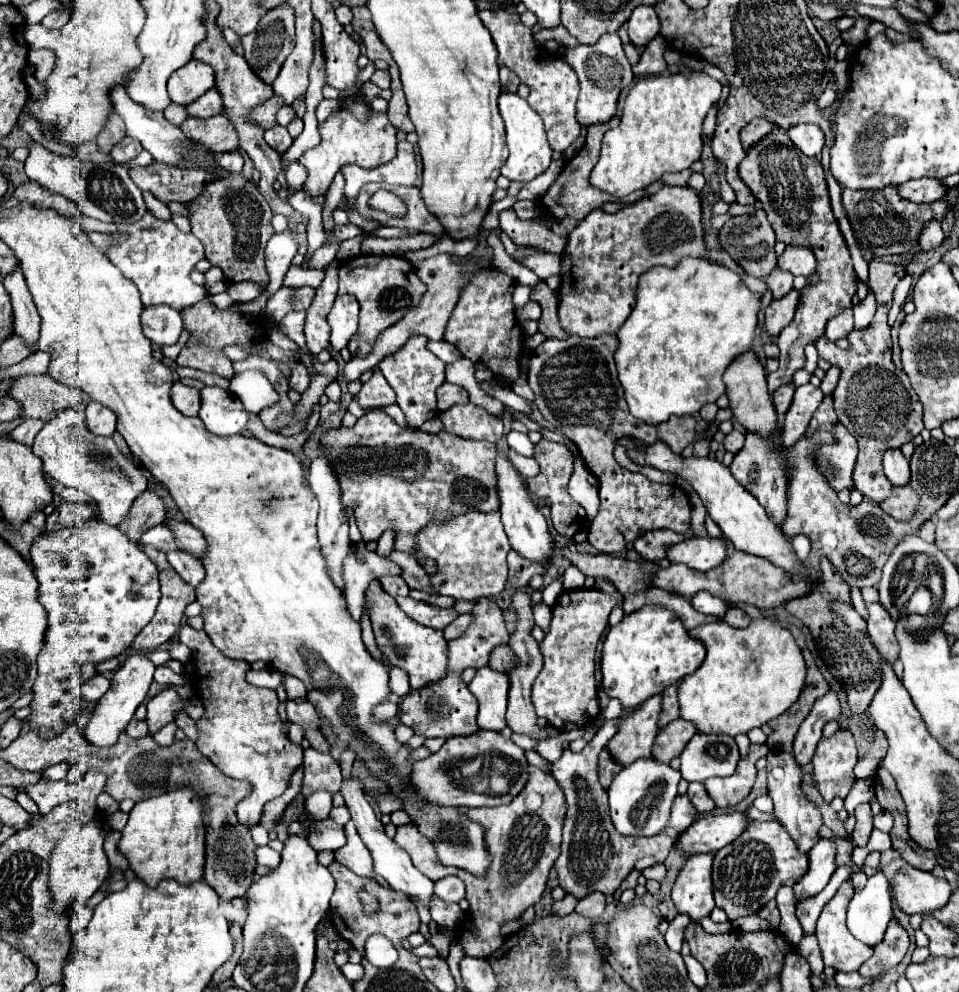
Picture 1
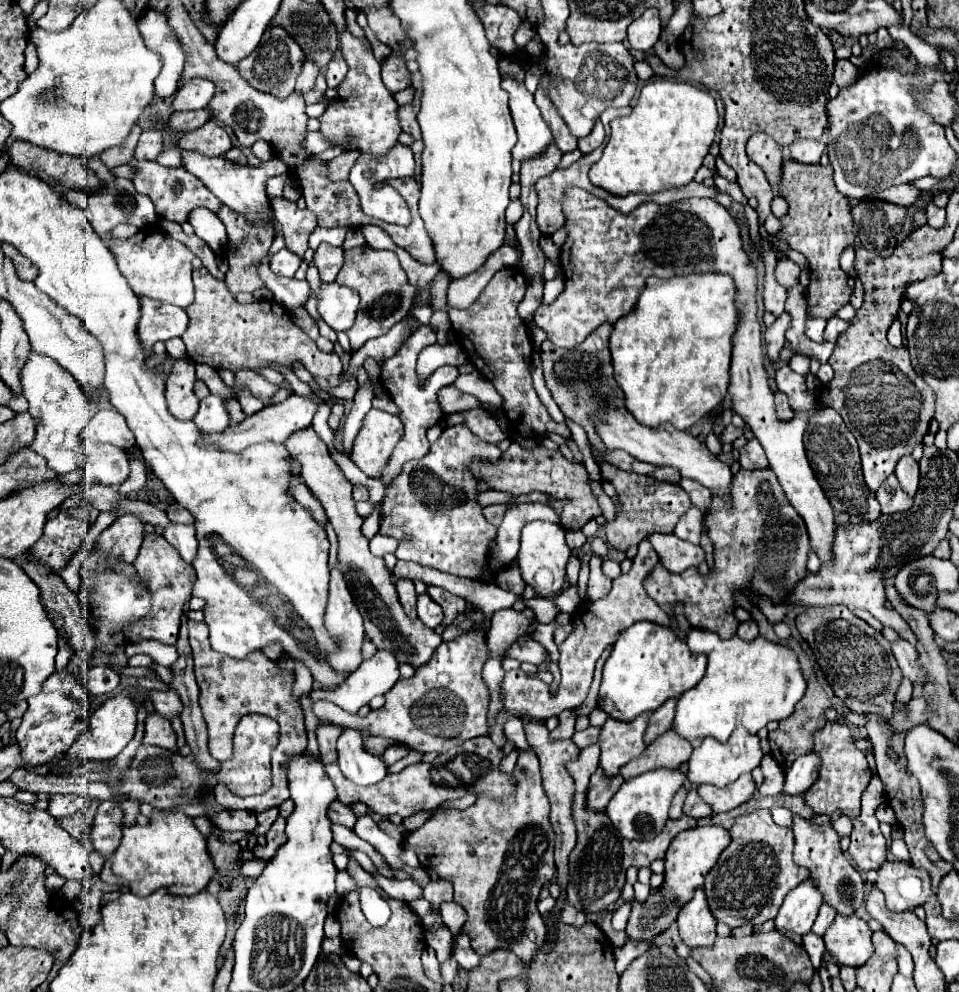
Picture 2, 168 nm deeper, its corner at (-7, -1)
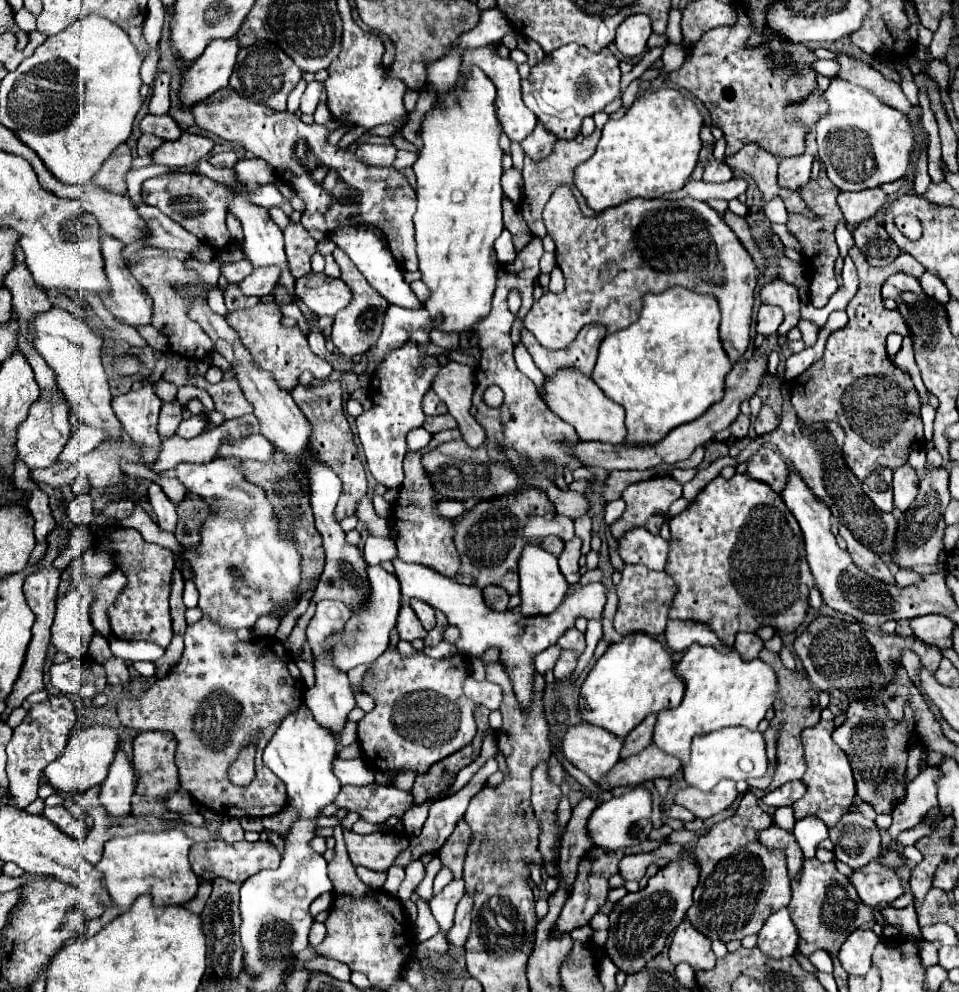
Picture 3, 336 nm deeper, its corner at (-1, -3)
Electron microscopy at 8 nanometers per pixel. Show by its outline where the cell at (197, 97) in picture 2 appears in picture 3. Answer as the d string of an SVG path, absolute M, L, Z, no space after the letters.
M164 74L158 76L156 84L154 84L154 96L148 104L148 112L154 115L163 115L168 112L170 102L168 102L168 88L164 86Z

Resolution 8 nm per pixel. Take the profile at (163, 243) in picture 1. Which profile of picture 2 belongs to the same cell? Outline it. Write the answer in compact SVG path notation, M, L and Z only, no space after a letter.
M140 230L128 240L118 240L114 248L114 256L118 260L120 272L128 280L134 294L148 296L160 302L168 302L180 308L186 308L192 304L194 300L194 286L192 286L194 254L182 242L174 242L166 232Z

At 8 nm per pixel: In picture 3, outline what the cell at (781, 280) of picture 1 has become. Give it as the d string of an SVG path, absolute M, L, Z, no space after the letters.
M762 304L758 312L758 326L756 326L758 334L764 334L764 336L776 334L780 324L782 324L782 310L778 306Z

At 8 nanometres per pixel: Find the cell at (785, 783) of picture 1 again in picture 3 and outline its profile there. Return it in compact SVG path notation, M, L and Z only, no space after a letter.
M802 858L802 872L792 880L792 900L788 908L800 934L798 950L806 956L814 950L830 950L836 954L842 940L846 940L854 928L860 928L870 920L886 926L876 908L862 904L850 880L838 872L836 862L820 862L818 858Z

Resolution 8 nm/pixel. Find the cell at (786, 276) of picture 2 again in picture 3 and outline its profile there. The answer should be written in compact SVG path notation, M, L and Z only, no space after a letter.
M774 278L768 284L764 284L760 296L762 296L764 304L776 304L776 306L780 306L784 310L784 322L780 324L778 334L786 336L788 330L794 328L798 324L798 320L800 320L798 290L792 284L784 282L780 278Z

